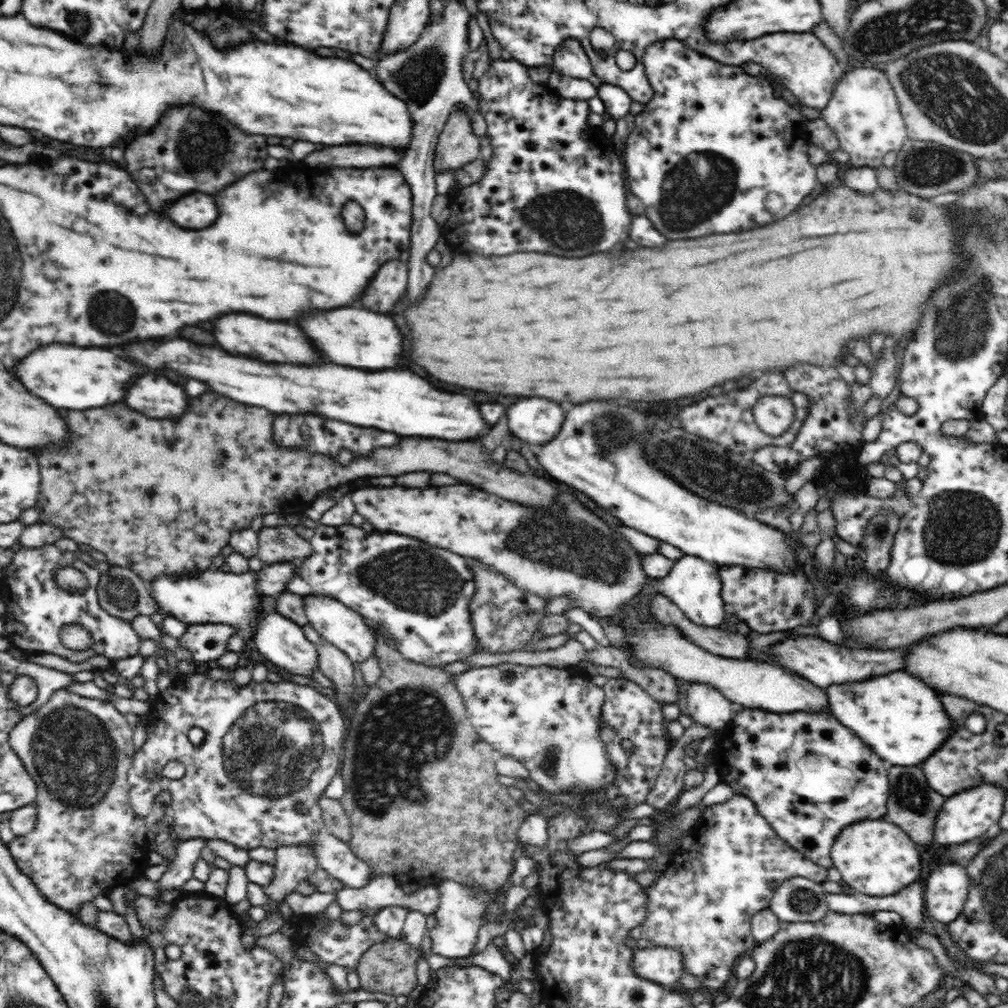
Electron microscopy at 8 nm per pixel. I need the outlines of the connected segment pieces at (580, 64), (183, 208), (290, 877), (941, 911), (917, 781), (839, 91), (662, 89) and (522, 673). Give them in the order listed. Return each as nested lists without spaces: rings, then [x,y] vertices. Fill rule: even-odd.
[[[572,38],[566,39],[560,46],[557,46],[553,54],[551,69],[576,79],[589,79],[593,74],[590,59],[582,43]]]
[[[190,194],[186,198],[180,198],[178,202],[168,206],[168,216],[182,228],[200,230],[212,226],[212,222],[218,218],[218,206],[212,196],[206,194]]]
[[[309,844],[278,846],[275,848],[275,859],[273,881],[262,887],[264,894],[274,902],[284,902],[286,896],[296,890],[298,882],[307,880],[319,868],[315,852]]]
[[[943,860],[926,880],[923,892],[925,909],[938,922],[946,925],[954,922],[962,912],[970,884],[965,866]]]
[[[894,766],[894,768],[890,768],[888,778],[890,778],[888,783],[892,786],[892,790],[888,792],[886,814],[883,819],[899,826],[916,844],[931,844],[934,841],[934,824],[936,824],[938,812],[942,810],[946,797],[936,792],[926,782],[922,770],[916,766],[912,766],[912,768]]]
[[[859,67],[844,73],[839,83],[835,84],[832,98],[828,100],[828,106],[822,111],[821,119],[834,132],[840,149],[848,152],[849,162],[855,167],[869,166],[874,169],[882,165],[882,158],[890,151],[900,151],[907,138],[905,121],[900,113],[894,89],[889,84],[885,73],[874,67]]]
[[[660,40],[650,44],[642,56],[645,73],[654,89],[653,97],[643,106],[643,111],[636,115],[634,129],[627,136],[625,152],[622,154],[624,173],[626,175],[627,190],[640,198],[646,205],[645,219],[652,221],[656,230],[666,236],[668,240],[684,240],[684,238],[698,238],[708,234],[728,234],[728,232],[740,232],[750,230],[754,226],[766,226],[770,222],[778,222],[786,218],[790,212],[798,210],[802,200],[816,190],[817,170],[810,162],[808,154],[808,120],[801,114],[800,110],[792,107],[782,97],[774,96],[774,88],[770,81],[763,76],[749,75],[742,69],[742,66],[728,66],[713,58],[702,56],[692,50],[681,40]],[[768,194],[776,194],[782,200],[782,208],[778,212],[769,212],[766,206]]]
[[[498,664],[498,666],[486,666],[486,668],[474,668],[459,674],[452,674],[450,681],[456,685],[458,693],[462,695],[462,700],[464,701],[465,711],[467,720],[470,722],[473,729],[477,731],[485,742],[487,742],[496,754],[501,754],[501,756],[511,756],[514,760],[522,763],[522,766],[528,772],[526,775],[530,780],[530,784],[536,789],[546,790],[550,794],[560,794],[564,792],[576,792],[576,790],[604,790],[604,788],[611,788],[610,784],[614,782],[614,776],[616,776],[616,769],[608,757],[608,751],[606,751],[606,745],[599,736],[599,715],[602,704],[604,702],[604,689],[602,687],[598,688],[594,685],[589,678],[584,680],[580,676],[572,676],[568,670],[562,670],[560,668],[552,668],[552,666],[540,665],[532,666],[520,666],[520,664]],[[504,672],[511,672],[513,674],[514,680],[511,683],[506,683],[502,679],[502,674]]]

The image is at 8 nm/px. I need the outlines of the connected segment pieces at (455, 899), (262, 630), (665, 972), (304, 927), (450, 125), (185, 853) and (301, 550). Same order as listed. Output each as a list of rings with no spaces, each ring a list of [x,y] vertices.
[[[440,880],[436,883],[440,891],[440,906],[436,910],[437,924],[427,934],[432,939],[432,950],[444,958],[466,958],[474,954],[478,945],[476,939],[476,911],[472,886],[458,884],[453,880]]]
[[[264,613],[256,635],[252,639],[256,648],[264,655],[266,663],[272,663],[278,669],[286,670],[290,674],[310,677],[319,668],[319,655],[314,643],[306,638],[302,627],[282,614]]]
[[[648,946],[633,953],[633,969],[640,978],[668,987],[678,984],[684,965],[677,950],[665,946]]]
[[[324,911],[316,915],[298,915],[293,914],[295,921],[294,937],[290,938],[292,941],[292,948],[298,946],[308,946],[310,950],[318,956],[320,962],[327,962],[328,964],[336,964],[336,966],[343,966],[349,970],[355,970],[362,958],[362,954],[372,948],[378,942],[384,942],[388,935],[381,933],[380,929],[376,927],[376,923],[372,921],[371,916],[364,915],[361,920],[354,925],[344,925],[342,919],[334,919],[333,921],[326,921],[324,917],[319,920],[319,916],[324,916]]]
[[[454,111],[449,115],[435,148],[436,173],[460,170],[465,163],[480,158],[480,138],[474,134],[465,111]]]
[[[192,838],[176,844],[175,859],[169,863],[167,872],[157,881],[157,887],[160,890],[176,888],[181,891],[182,886],[193,877],[194,864],[200,858],[206,841],[206,838]]]
[[[280,525],[259,530],[257,556],[265,565],[283,562],[300,562],[312,554],[311,543],[294,529]]]

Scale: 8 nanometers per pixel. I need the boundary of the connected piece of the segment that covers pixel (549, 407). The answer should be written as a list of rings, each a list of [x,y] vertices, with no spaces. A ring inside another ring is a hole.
[[[524,398],[508,408],[507,424],[511,434],[530,446],[546,444],[558,436],[564,410],[546,398]]]

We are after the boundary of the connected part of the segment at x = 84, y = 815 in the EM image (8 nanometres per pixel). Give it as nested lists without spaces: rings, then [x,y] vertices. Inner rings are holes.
[[[56,690],[54,694],[42,704],[40,708],[34,710],[32,713],[24,716],[21,722],[16,724],[16,728],[10,734],[10,746],[12,750],[20,757],[25,769],[31,774],[33,781],[37,786],[37,797],[35,800],[35,809],[37,810],[37,819],[33,831],[30,831],[24,836],[18,836],[9,844],[9,851],[16,861],[17,866],[23,874],[26,874],[38,890],[50,901],[52,904],[72,913],[76,919],[79,919],[78,910],[80,905],[85,902],[90,902],[100,896],[100,894],[107,895],[112,888],[116,886],[127,886],[129,883],[137,880],[140,876],[145,875],[145,871],[149,868],[150,863],[146,858],[150,855],[149,845],[150,842],[146,838],[146,832],[152,826],[154,821],[148,816],[137,815],[131,807],[129,799],[130,783],[127,781],[127,774],[133,762],[134,743],[133,741],[133,728],[131,728],[126,716],[122,714],[112,701],[108,699],[100,700],[95,698],[86,698],[80,696],[75,692],[69,690]]]

